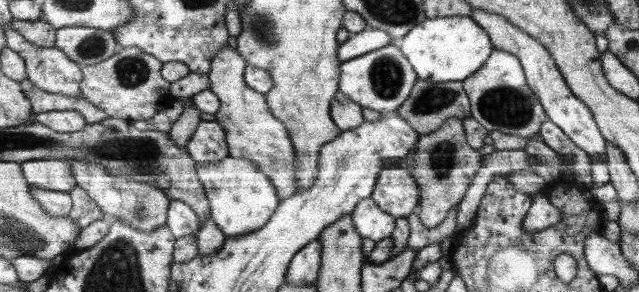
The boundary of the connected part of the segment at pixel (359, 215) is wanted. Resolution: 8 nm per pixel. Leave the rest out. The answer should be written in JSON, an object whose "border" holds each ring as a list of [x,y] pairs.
{"border":[[[371,197],[360,202],[350,215],[363,238],[375,242],[390,237],[395,227],[395,216],[384,212]]]}

